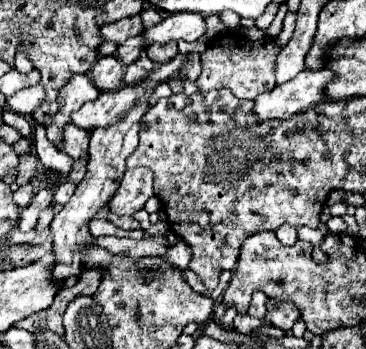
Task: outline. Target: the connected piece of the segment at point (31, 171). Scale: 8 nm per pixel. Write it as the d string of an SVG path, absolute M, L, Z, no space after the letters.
M24 154L24 156L20 156L20 166L18 166L16 184L18 184L18 186L30 184L32 178L36 176L36 172L38 172L38 158L36 158L34 154Z

